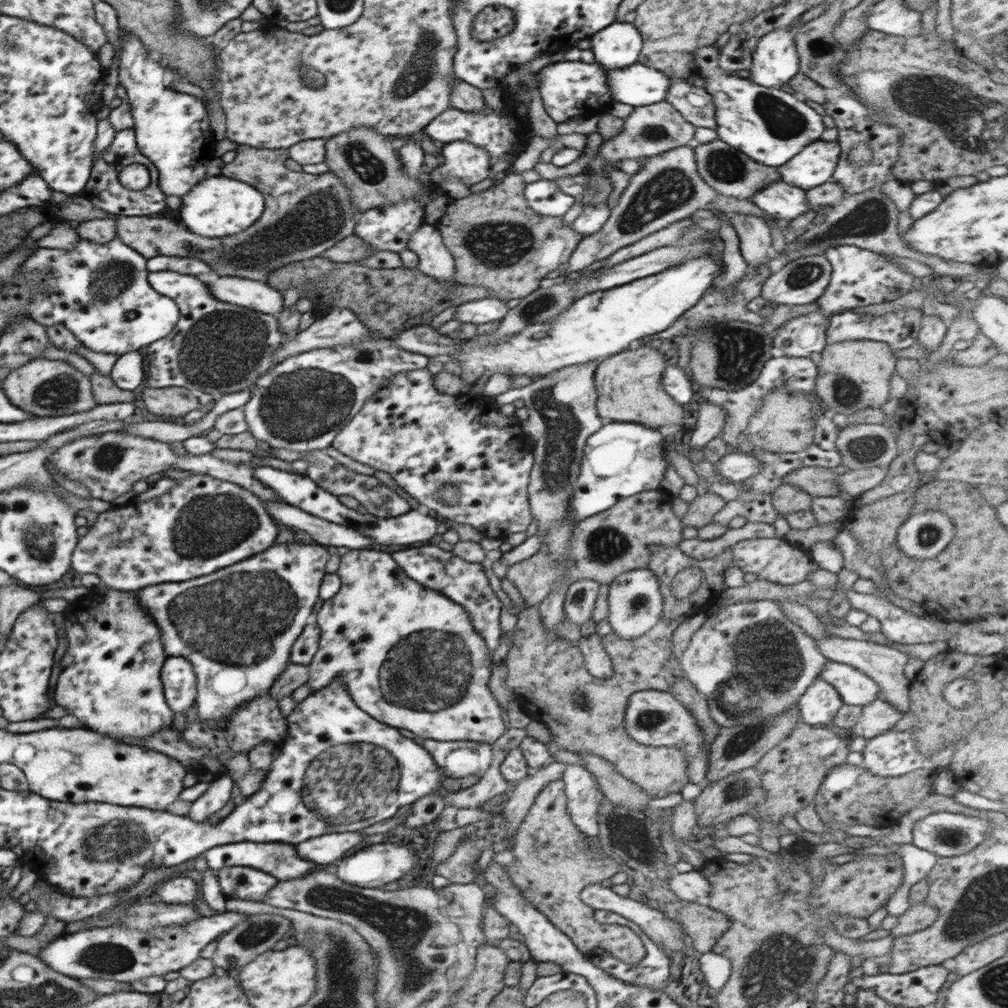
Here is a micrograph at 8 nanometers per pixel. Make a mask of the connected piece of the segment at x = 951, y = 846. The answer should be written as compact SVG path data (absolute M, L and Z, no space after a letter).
M937 811L914 823L911 844L938 857L960 856L982 844L988 838L990 830L992 830L992 826L989 818Z

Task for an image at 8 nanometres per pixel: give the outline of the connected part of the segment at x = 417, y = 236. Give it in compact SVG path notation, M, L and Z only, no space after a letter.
M422 224L408 239L406 249L418 256L419 264L416 267L419 272L442 281L444 285L456 284L454 258L444 246L440 231L435 225Z

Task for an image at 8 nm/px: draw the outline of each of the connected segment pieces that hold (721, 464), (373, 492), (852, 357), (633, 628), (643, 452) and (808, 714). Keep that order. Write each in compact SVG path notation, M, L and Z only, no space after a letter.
M728 452L715 465L724 478L729 478L734 484L741 484L743 480L756 476L763 468L763 462L756 456L742 452Z
M308 450L305 453L306 456L303 456L303 458L308 461L308 468L304 474L310 477L319 488L325 489L336 496L348 495L354 497L370 514L378 518L400 516L406 514L412 508L408 505L408 501L390 490L385 483L376 479L374 475L355 473L330 457L326 450Z
M853 340L827 344L816 365L818 378L815 382L817 396L826 404L829 413L846 414L850 416L865 408L881 408L890 398L890 378L896 375L896 352L882 341Z
M650 569L629 570L616 576L609 584L607 601L610 606L608 622L613 631L625 639L646 634L662 618L663 596L659 589L659 580Z
M605 421L583 448L575 491L570 499L575 524L614 507L629 496L659 489L670 463L662 448L664 436L664 431L640 423Z
M817 677L798 701L797 707L802 722L824 727L832 724L840 708L844 705L836 688L822 678Z

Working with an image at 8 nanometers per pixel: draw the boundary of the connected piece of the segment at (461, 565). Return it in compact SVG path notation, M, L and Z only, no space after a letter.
M424 545L422 548L412 547L393 552L392 555L396 564L412 580L442 593L466 609L472 624L478 630L477 633L486 641L489 654L492 656L503 634L503 630L500 629L502 603L488 583L488 578L484 573L485 563L471 563L462 560L452 551L444 551L438 545Z

